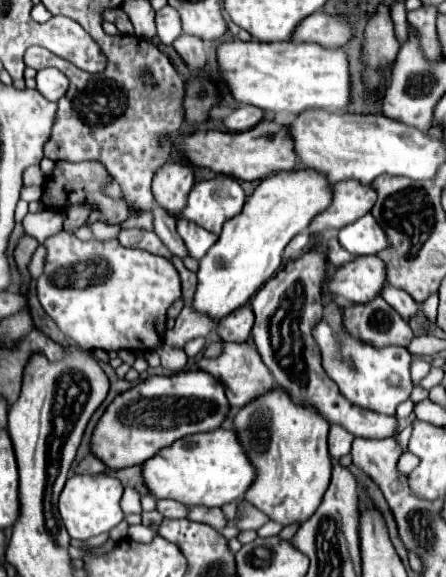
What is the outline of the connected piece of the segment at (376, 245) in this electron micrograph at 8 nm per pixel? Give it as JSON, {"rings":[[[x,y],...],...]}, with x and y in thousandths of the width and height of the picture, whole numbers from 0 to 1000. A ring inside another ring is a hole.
{"rings":[[[818,371],[791,388],[769,392],[760,399],[760,419],[791,444],[845,440],[850,433],[868,430],[868,412],[832,371]]]}

